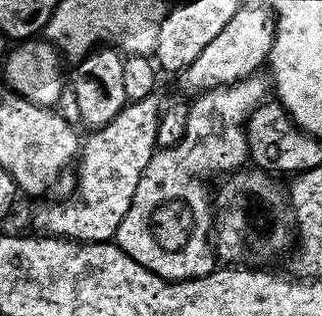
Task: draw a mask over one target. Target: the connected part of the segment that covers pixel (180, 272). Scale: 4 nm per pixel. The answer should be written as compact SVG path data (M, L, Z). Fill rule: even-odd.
M245 78L231 86L205 90L197 95L189 103L188 122L180 144L154 150L152 160L148 160L148 168L144 168L144 176L140 176L140 184L136 184L136 196L132 196L132 204L124 220L120 220L116 235L116 245L125 254L132 256L136 264L172 282L182 282L186 278L202 278L216 269L216 250L212 245L212 190L206 187L202 178L214 178L217 174L226 176L247 165L245 124L250 113L262 105L267 97L268 82L263 78Z

